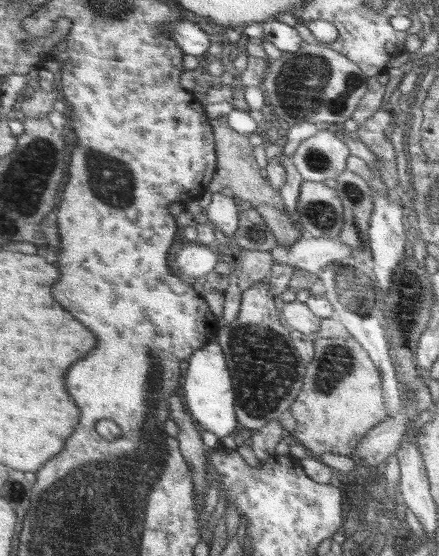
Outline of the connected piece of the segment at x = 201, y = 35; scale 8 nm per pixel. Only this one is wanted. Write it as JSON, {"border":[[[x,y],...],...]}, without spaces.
{"border":[[[181,21],[177,25],[162,28],[170,35],[171,41],[176,41],[183,53],[192,56],[203,56],[213,38],[207,35],[200,25],[190,21]]]}

